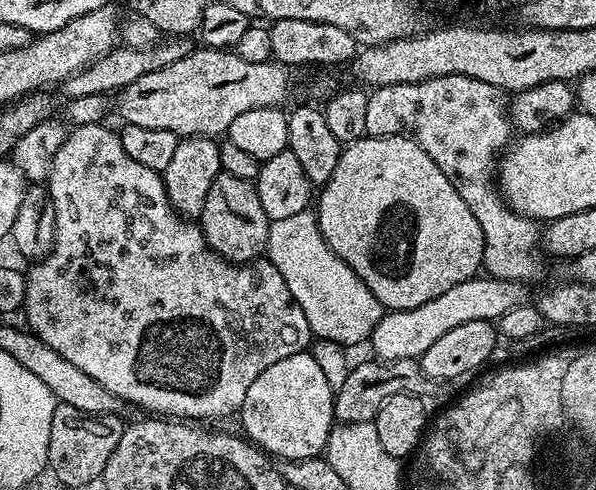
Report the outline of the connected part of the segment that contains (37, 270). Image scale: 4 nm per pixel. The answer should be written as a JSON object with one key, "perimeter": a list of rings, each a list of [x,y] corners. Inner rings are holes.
{"perimeter":[[[100,122],[72,127],[52,160],[45,187],[51,193],[53,202],[55,241],[53,250],[44,260],[32,263],[28,267],[31,269],[26,269],[25,302],[21,309],[21,316],[27,319],[26,327],[34,336],[41,338],[45,346],[57,350],[61,358],[73,362],[77,370],[89,374],[93,382],[101,382],[101,386],[105,386],[109,394],[118,397],[121,402],[127,403],[128,400],[139,408],[148,408],[151,411],[148,413],[162,414],[167,418],[227,416],[230,412],[238,413],[245,402],[245,394],[249,394],[249,386],[253,386],[253,381],[264,370],[269,370],[273,362],[281,362],[281,358],[306,352],[312,347],[310,344],[313,343],[313,337],[309,322],[305,322],[305,314],[301,314],[301,306],[297,306],[297,302],[289,294],[289,286],[285,286],[285,278],[281,278],[277,266],[273,266],[266,258],[253,260],[249,264],[232,264],[230,260],[215,253],[207,245],[207,239],[198,223],[179,215],[171,205],[162,175],[129,158],[129,154],[125,154],[125,146],[121,146],[118,131],[114,127],[106,128],[107,126]]]}

